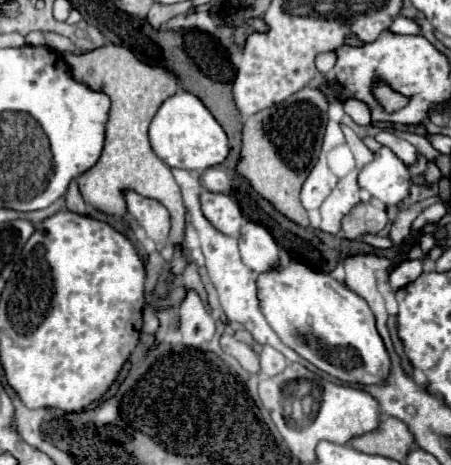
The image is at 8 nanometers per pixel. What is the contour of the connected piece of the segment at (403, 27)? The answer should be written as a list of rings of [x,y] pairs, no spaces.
[[[398,16],[398,18],[392,22],[390,30],[392,30],[394,34],[420,34],[420,26],[418,26],[412,18],[406,18],[406,16]]]

